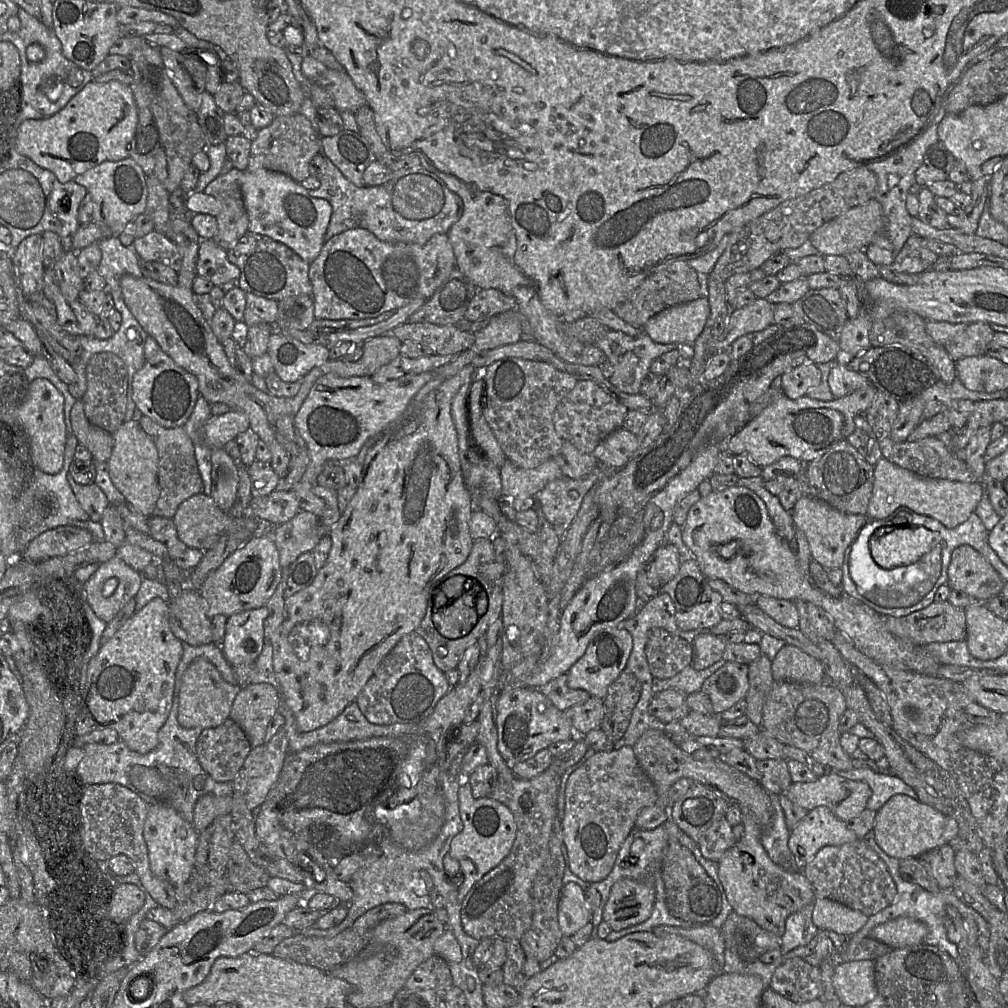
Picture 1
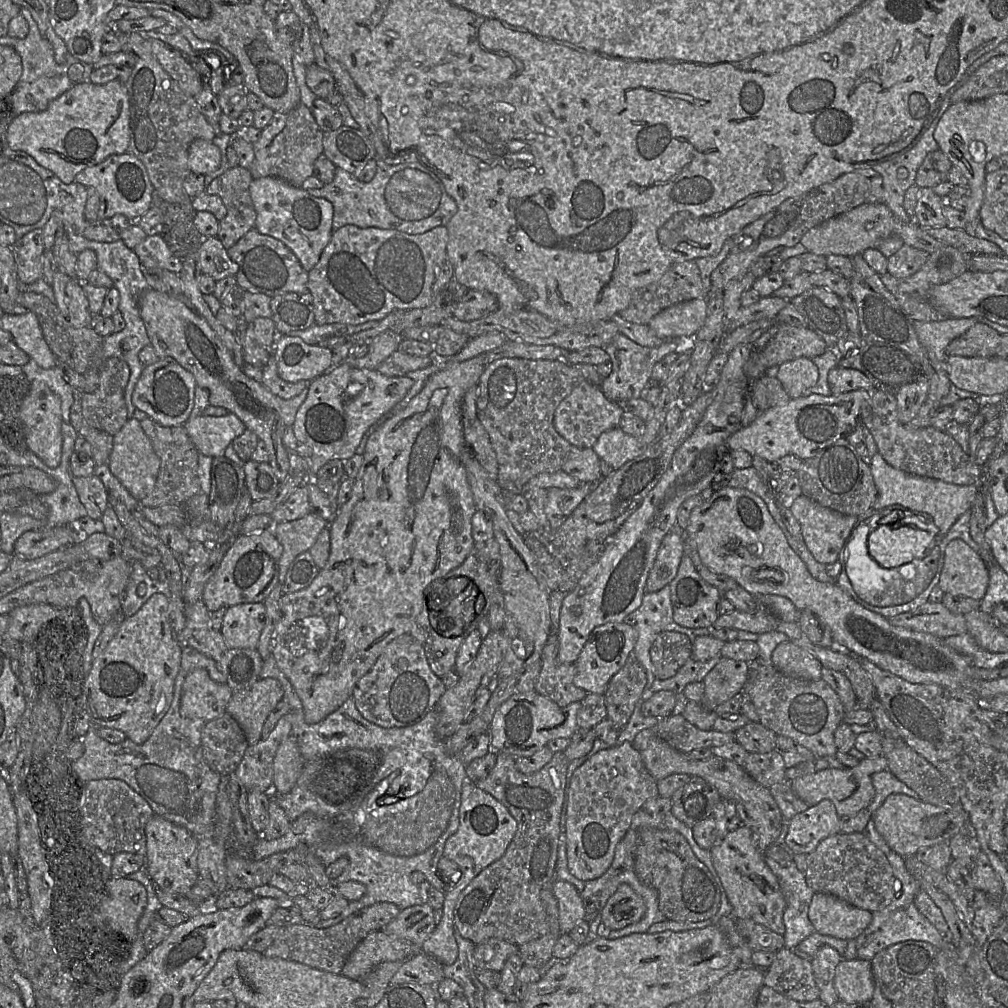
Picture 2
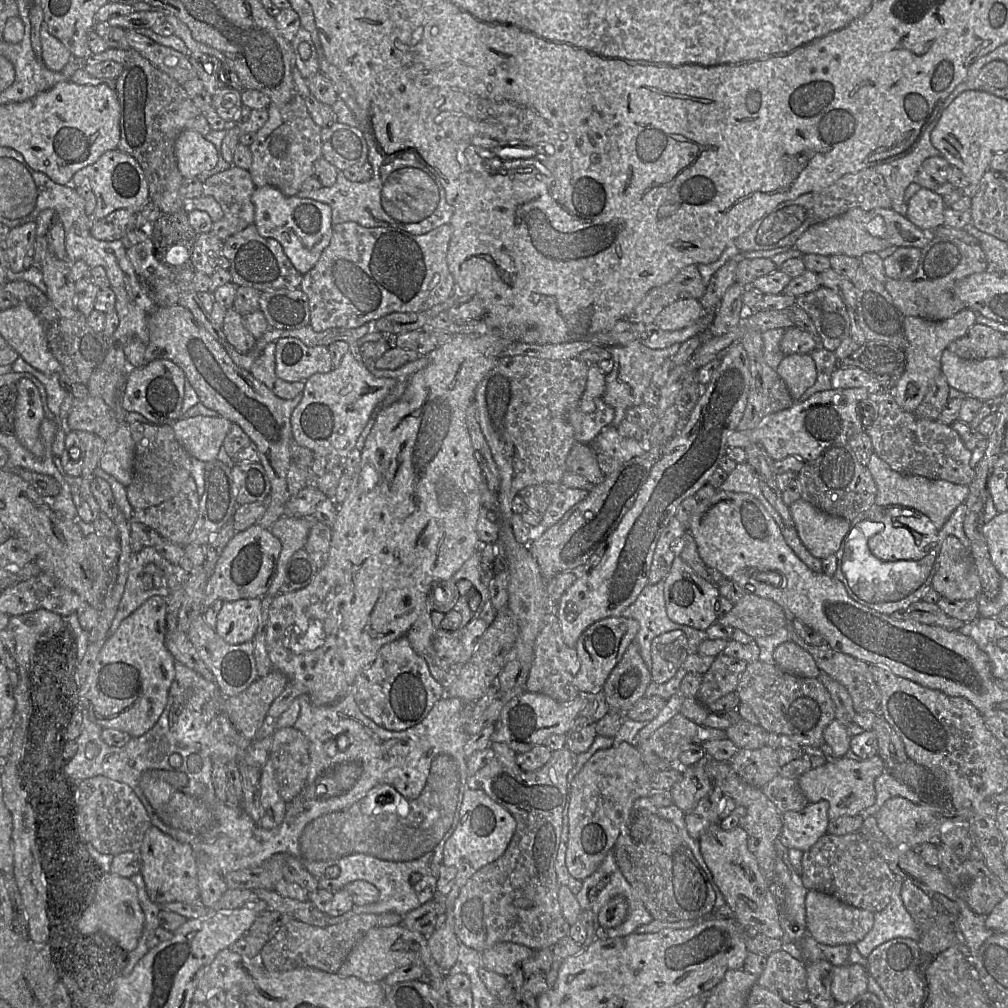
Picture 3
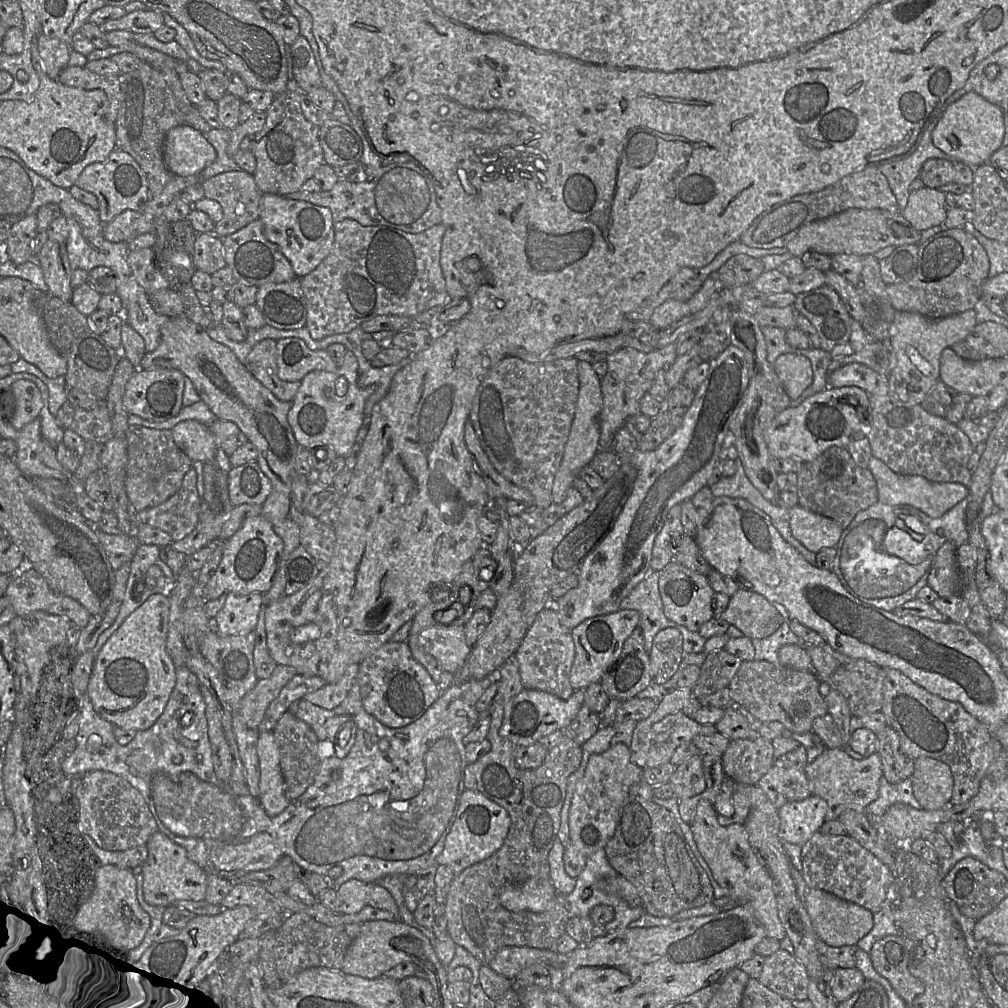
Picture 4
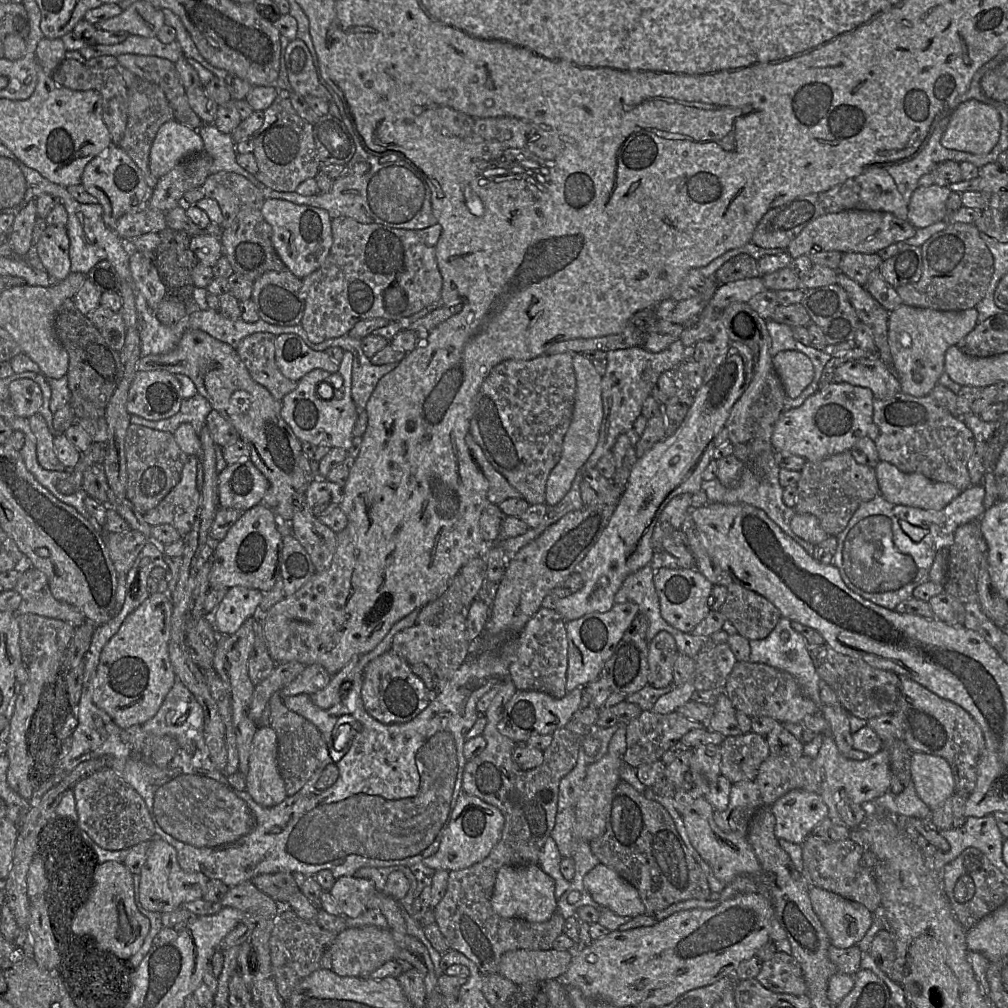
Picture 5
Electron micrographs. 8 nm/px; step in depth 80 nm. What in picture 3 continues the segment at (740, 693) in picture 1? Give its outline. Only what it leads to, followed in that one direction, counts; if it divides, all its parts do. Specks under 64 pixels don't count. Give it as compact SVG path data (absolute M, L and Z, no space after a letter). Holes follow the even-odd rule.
M724 653L716 656L708 671L702 675L696 699L702 705L708 706L724 695L735 692L747 664Z

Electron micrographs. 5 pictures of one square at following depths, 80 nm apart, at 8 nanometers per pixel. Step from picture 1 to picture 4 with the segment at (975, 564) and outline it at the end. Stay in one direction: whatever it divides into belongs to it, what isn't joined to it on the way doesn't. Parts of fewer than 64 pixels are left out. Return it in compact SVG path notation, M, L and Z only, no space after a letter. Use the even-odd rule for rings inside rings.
M946 541L937 551L927 578L927 585L939 597L959 594L960 574L956 561L957 547L952 541Z

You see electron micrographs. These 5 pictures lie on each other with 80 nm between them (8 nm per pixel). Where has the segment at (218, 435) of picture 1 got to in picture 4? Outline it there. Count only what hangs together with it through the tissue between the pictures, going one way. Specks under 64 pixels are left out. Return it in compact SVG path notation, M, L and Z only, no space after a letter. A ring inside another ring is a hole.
M193 419L184 420L171 431L175 444L192 462L209 462L215 459L218 446L209 425Z

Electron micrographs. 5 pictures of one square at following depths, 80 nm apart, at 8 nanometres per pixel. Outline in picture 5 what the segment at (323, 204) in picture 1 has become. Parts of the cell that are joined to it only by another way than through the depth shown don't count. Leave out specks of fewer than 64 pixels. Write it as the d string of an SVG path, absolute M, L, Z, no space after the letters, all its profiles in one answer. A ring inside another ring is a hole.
M265 199L260 211L272 228L271 241L279 258L294 276L302 280L323 264L332 246L332 219L326 210L282 199Z

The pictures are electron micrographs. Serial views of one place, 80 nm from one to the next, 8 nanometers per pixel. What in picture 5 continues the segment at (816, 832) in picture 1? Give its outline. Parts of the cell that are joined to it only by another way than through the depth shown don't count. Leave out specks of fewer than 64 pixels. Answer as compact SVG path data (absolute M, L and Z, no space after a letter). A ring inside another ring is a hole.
M791 790L771 806L775 816L777 839L802 844L828 813L828 807L816 792Z

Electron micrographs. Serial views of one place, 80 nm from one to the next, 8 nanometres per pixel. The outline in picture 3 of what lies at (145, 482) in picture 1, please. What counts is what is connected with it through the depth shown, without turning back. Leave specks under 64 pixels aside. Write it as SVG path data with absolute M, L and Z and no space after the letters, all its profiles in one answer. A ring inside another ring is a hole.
M121 423L117 431L105 440L99 467L127 487L133 479L135 448L129 424Z

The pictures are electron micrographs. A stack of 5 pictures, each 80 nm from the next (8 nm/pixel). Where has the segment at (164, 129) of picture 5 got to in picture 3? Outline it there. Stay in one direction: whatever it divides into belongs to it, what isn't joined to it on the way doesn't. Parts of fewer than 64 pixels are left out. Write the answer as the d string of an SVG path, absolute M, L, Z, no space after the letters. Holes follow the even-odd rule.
M194 130L182 131L175 141L175 156L184 178L197 177L213 169L218 163L215 145Z

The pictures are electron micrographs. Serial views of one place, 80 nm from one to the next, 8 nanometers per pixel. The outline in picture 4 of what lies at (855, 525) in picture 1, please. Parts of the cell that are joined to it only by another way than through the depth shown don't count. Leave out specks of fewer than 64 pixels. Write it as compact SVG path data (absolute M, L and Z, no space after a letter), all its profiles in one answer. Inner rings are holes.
M799 504L789 508L789 516L794 537L808 550L817 554L823 548L837 547L844 529L836 521Z

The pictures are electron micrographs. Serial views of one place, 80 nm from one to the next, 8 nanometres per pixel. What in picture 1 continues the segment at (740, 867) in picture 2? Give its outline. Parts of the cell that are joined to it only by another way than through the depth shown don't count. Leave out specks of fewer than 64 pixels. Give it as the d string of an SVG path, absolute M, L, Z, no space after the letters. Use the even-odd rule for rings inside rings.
M742 814L742 824L742 837L718 861L719 879L735 913L782 937L787 917L813 903L813 888L801 871L785 871L770 859L761 842L762 830L750 816Z

